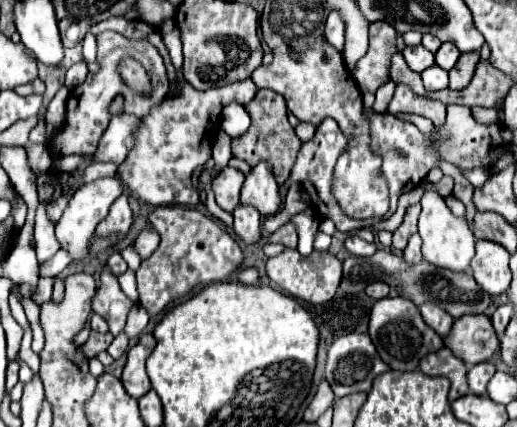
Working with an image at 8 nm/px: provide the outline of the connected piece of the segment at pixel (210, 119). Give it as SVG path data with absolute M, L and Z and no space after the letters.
M250 78L206 92L196 90L188 82L178 82L176 90L172 90L162 104L154 106L142 118L140 134L136 134L136 146L128 152L122 166L118 166L118 176L130 194L150 206L196 206L200 196L192 188L190 178L194 168L202 168L212 156L212 138L218 130L218 116L222 108L234 100L244 106L254 98L254 94L256 86Z

